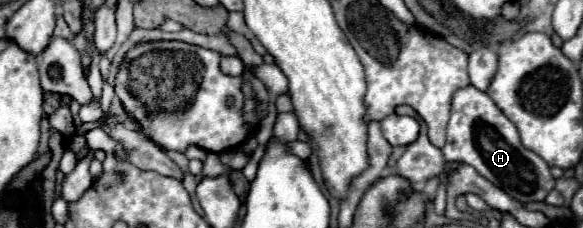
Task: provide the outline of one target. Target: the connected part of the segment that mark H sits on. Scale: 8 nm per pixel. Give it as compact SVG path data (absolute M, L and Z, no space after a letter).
M471 84L453 94L451 118L447 124L447 144L441 148L441 152L447 162L469 162L481 176L523 204L543 202L555 186L555 178L551 176L547 162L521 144L515 124L485 92Z

